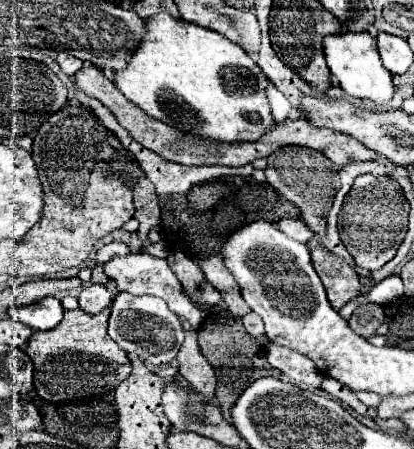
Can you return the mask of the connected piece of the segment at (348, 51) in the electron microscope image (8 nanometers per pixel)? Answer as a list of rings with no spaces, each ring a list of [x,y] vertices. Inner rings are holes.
[[[370,34],[330,36],[324,42],[324,54],[326,54],[328,68],[332,70],[332,76],[336,76],[340,88],[348,96],[352,96],[356,100],[366,100],[366,102],[374,104],[376,108],[382,108],[392,100],[392,96],[394,96],[392,74],[382,66],[376,40]]]

